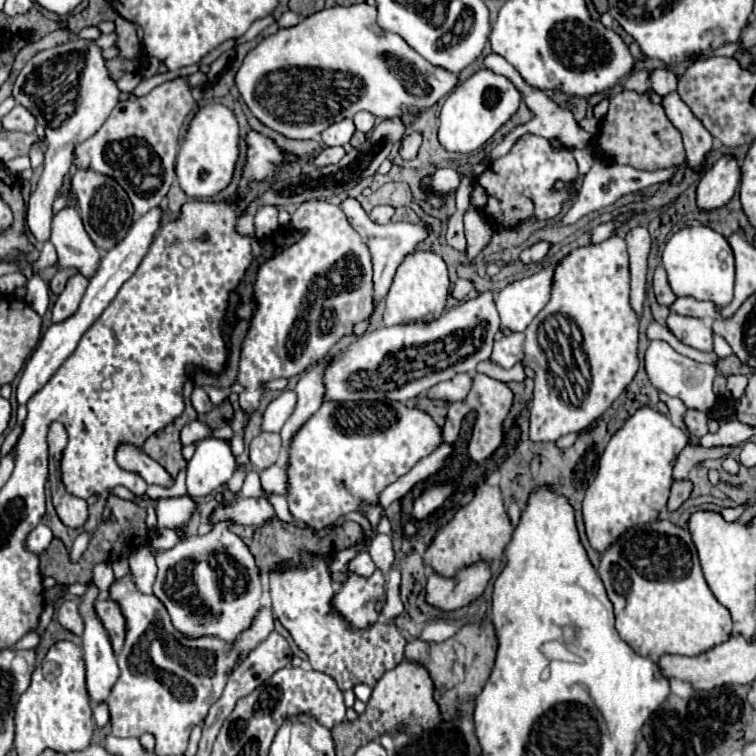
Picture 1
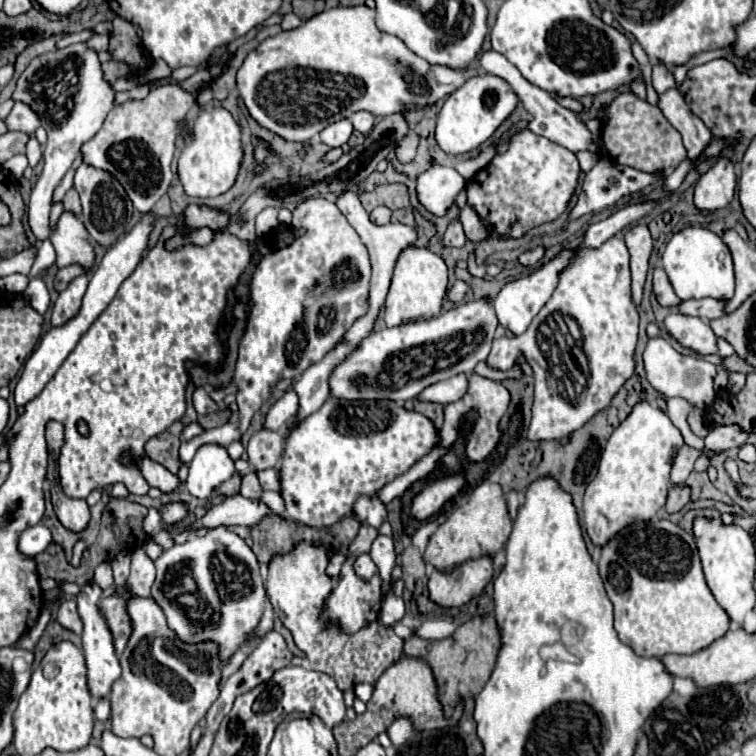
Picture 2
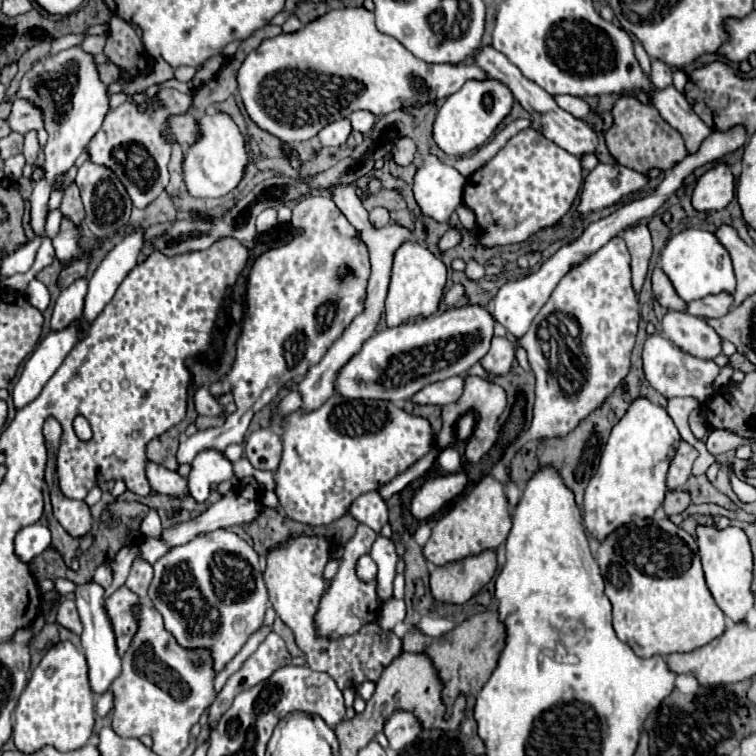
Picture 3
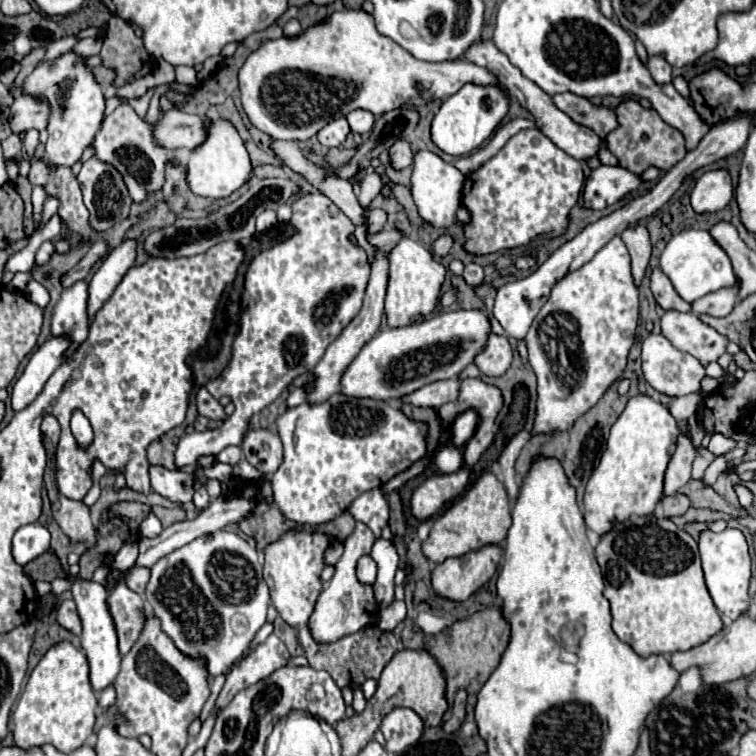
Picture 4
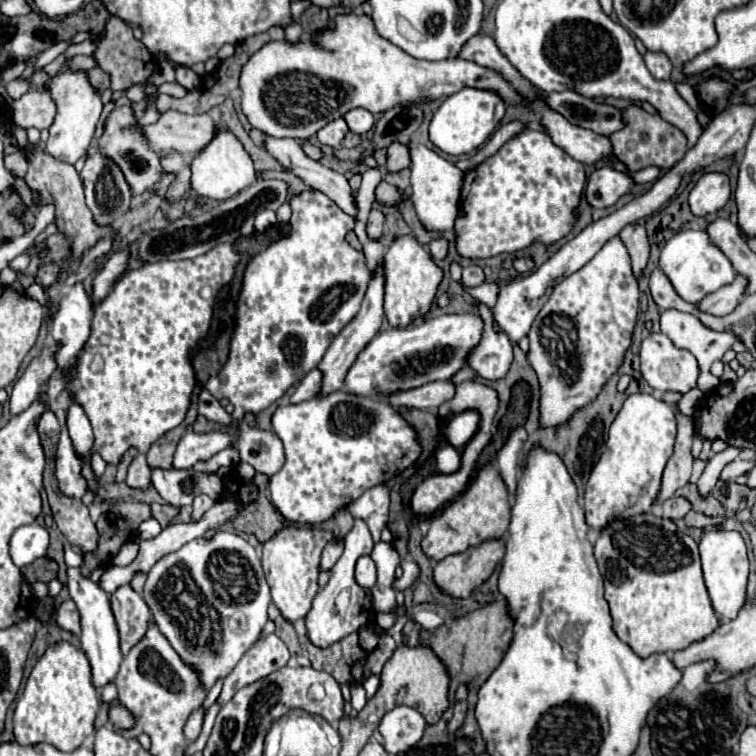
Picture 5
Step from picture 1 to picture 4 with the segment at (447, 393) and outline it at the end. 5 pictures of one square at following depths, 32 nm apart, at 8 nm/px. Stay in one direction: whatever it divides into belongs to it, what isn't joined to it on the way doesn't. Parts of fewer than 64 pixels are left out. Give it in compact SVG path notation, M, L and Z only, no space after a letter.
M456 378L430 382L414 390L414 394L406 394L406 398L400 398L400 402L410 406L420 406L420 408L440 408L442 404L454 402L454 398L458 398L458 384L460 382Z

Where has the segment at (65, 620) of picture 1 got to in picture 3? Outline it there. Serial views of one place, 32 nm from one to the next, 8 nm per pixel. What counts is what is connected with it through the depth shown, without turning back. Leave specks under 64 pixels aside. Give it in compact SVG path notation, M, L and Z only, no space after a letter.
M64 600L60 604L60 608L58 608L58 624L62 624L68 630L72 630L74 634L80 634L82 632L82 622L78 618L74 600Z

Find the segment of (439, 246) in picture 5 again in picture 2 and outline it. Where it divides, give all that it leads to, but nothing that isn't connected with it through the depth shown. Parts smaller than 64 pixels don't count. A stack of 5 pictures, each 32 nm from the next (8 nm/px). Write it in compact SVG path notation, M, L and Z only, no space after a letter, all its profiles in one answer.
M454 220L448 226L448 230L446 230L444 238L442 238L442 244L444 246L456 246L456 248L460 248L460 246L464 246L464 242L466 242L466 236L464 236L462 224L460 224L460 220Z

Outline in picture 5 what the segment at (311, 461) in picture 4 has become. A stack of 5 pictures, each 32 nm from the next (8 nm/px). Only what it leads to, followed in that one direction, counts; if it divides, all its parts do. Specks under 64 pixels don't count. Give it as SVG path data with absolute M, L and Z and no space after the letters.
M336 390L334 394L322 394L322 396L316 396L312 400L306 400L306 402L298 402L298 404L286 404L286 406L278 406L276 412L272 414L272 432L282 440L284 444L284 452L286 452L286 464L282 466L282 470L274 476L270 476L270 500L274 502L274 506L280 510L280 514L288 520L288 522L294 522L294 524L320 524L328 518L334 516L334 512L346 508L350 502L354 502L356 498L360 498L368 488L372 486L378 486L382 482L388 482L392 476L396 476L400 470L406 470L410 468L416 458L420 456L420 444L418 444L418 438L416 438L416 432L414 428L410 428L410 424L386 402L386 400L380 400L380 398L374 398L374 396L356 396L356 394L350 394L350 392L344 392L344 390Z

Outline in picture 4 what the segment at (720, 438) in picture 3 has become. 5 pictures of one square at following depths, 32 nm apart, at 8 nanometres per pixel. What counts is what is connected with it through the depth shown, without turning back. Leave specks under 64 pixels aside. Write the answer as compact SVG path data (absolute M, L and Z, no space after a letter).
M714 434L710 438L710 452L712 454L724 454L724 452L728 452L734 446L736 446L736 442L730 440L730 438L726 438L726 436L722 436L722 434Z

